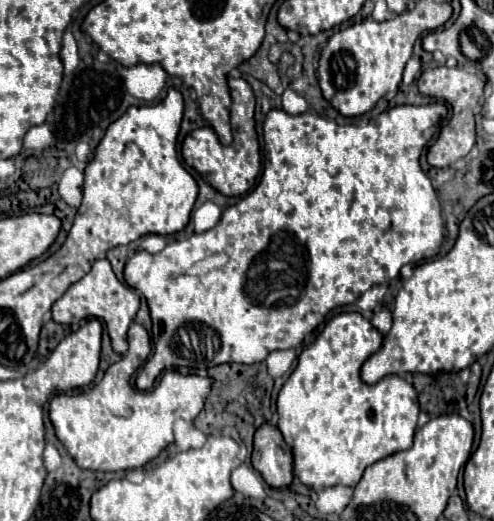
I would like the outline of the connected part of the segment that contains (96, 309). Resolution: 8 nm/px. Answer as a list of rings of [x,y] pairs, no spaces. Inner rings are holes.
[[[97,260],[93,264],[91,272],[87,276],[83,276],[77,284],[73,284],[51,308],[53,320],[59,324],[77,324],[83,318],[103,320],[107,326],[107,332],[111,336],[113,350],[117,354],[127,352],[127,330],[129,330],[137,310],[139,310],[139,294],[133,288],[129,288],[117,280],[117,276],[111,270],[109,260]]]

